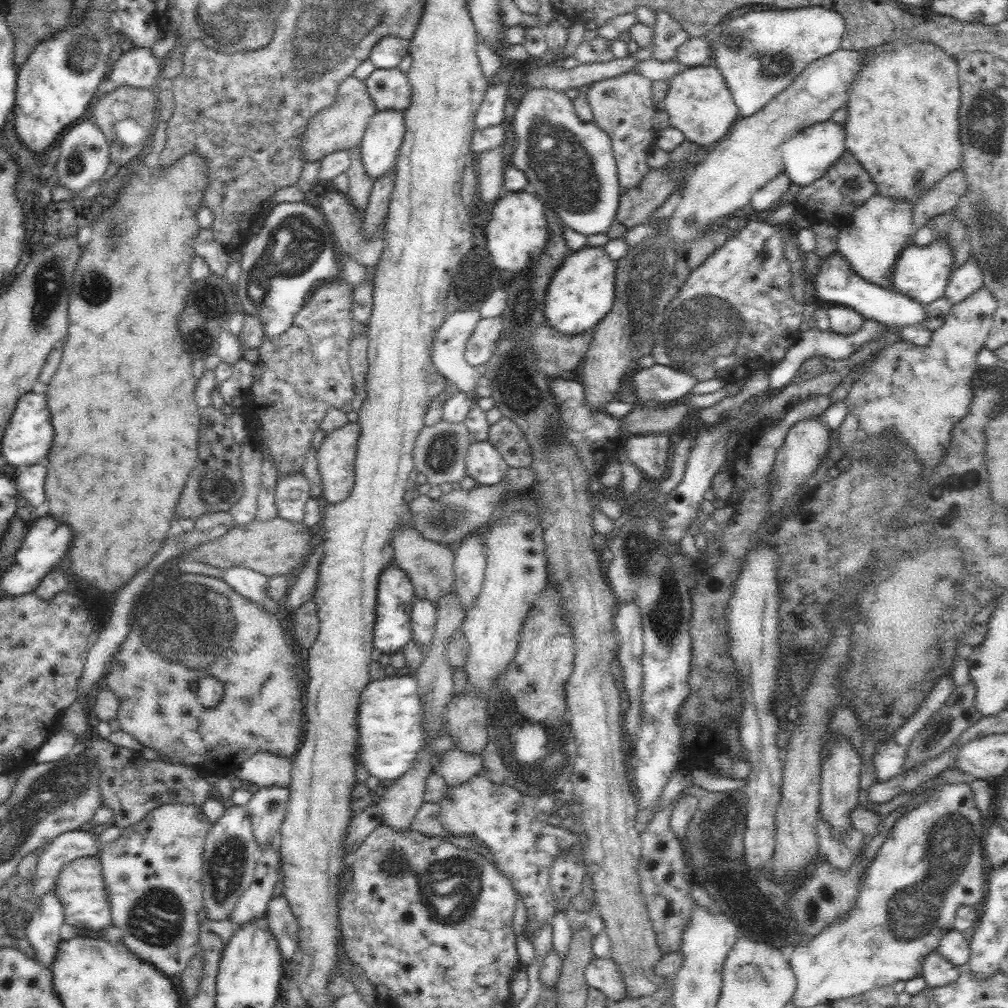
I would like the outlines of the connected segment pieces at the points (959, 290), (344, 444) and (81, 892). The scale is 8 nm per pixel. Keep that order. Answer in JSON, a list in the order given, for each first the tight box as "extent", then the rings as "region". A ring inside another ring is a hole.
[{"extent":[945,258,984,305],"region":[[[974,258],[952,270],[945,296],[953,305],[966,300],[968,296],[980,290],[984,285],[983,274],[978,262]]]},{"extent":[317,422,360,503],"region":[[[348,422],[342,428],[326,433],[324,442],[320,445],[317,452],[317,460],[319,467],[319,474],[322,476],[322,497],[326,498],[330,503],[337,503],[345,500],[355,481],[355,459],[356,459],[356,445],[358,444],[358,437],[360,437],[360,425],[358,422]]]},{"extent":[54,856,113,930],"region":[[[84,856],[66,864],[54,889],[60,895],[64,907],[64,922],[76,928],[84,926],[90,930],[102,930],[102,928],[113,930],[108,891],[106,891],[102,861],[99,856]]]}]

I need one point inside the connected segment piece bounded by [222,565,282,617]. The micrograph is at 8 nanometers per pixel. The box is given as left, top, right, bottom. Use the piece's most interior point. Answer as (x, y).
(251, 584)

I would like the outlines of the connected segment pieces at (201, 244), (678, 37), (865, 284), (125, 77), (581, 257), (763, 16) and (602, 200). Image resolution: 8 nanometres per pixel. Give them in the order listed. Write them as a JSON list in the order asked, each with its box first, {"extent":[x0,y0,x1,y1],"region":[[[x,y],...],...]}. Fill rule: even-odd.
[{"extent":[194,228,229,275],"region":[[[201,228],[198,231],[198,235],[194,237],[194,252],[206,260],[211,272],[225,275],[229,264],[229,252],[224,249],[224,246],[220,242],[214,240],[213,232],[210,228]]]},{"extent":[652,11,689,62],"region":[[[660,11],[655,14],[655,18],[657,24],[652,47],[654,58],[662,62],[677,58],[678,47],[689,39],[689,34],[668,12]]]},{"extent":[809,252,926,329],"region":[[[836,252],[827,257],[820,256],[820,269],[816,275],[809,278],[816,288],[818,303],[828,305],[838,304],[854,309],[864,318],[871,318],[889,326],[891,329],[896,326],[914,326],[920,328],[921,323],[926,317],[924,304],[920,303],[908,295],[898,292],[898,290],[886,290],[886,288],[878,286],[873,282],[862,278],[850,265],[850,261]]]},{"extent":[109,47,161,89],"region":[[[133,47],[110,65],[109,79],[118,88],[120,85],[130,85],[152,89],[154,79],[161,70],[160,63],[161,60],[153,55],[151,48]]]},{"extent":[544,245,616,334],"region":[[[586,245],[572,251],[550,280],[544,304],[547,322],[563,334],[588,332],[610,312],[616,298],[616,261],[610,258],[604,247]]]},{"extent":[712,6,845,117],"region":[[[820,6],[748,12],[722,26],[712,62],[724,75],[740,117],[752,116],[797,80],[804,67],[840,49],[844,31],[845,16]]]},{"extent":[509,88,621,234],"region":[[[532,88],[520,100],[513,115],[514,130],[518,144],[510,155],[509,163],[524,171],[527,181],[533,184],[544,206],[554,209],[561,222],[576,232],[589,234],[607,233],[618,212],[621,188],[618,180],[616,159],[608,134],[592,119],[580,119],[571,100],[562,90]]]}]

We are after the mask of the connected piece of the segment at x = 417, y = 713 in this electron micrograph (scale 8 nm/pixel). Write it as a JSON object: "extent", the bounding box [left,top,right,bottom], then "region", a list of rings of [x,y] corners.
{"extent":[357,672,427,780],"region":[[[388,672],[382,680],[371,680],[360,696],[360,710],[358,710],[358,740],[357,759],[368,769],[368,776],[376,776],[379,780],[396,780],[404,776],[414,764],[427,744],[427,732],[424,731],[424,709],[418,690],[416,677],[407,673]]]}

